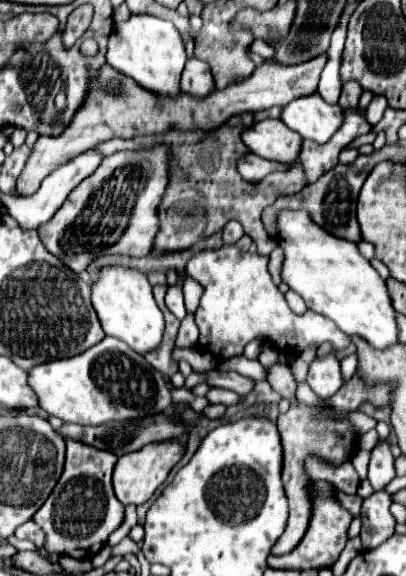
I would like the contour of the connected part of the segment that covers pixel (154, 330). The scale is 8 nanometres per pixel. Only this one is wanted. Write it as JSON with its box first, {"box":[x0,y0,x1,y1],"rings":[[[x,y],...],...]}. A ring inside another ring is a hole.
{"box":[91,267,165,355],"rings":[[[105,267],[91,289],[91,299],[105,335],[125,341],[133,351],[141,355],[147,355],[157,349],[157,345],[161,345],[165,333],[163,311],[157,307],[153,287],[147,281],[147,275],[141,271],[127,267]]]}

